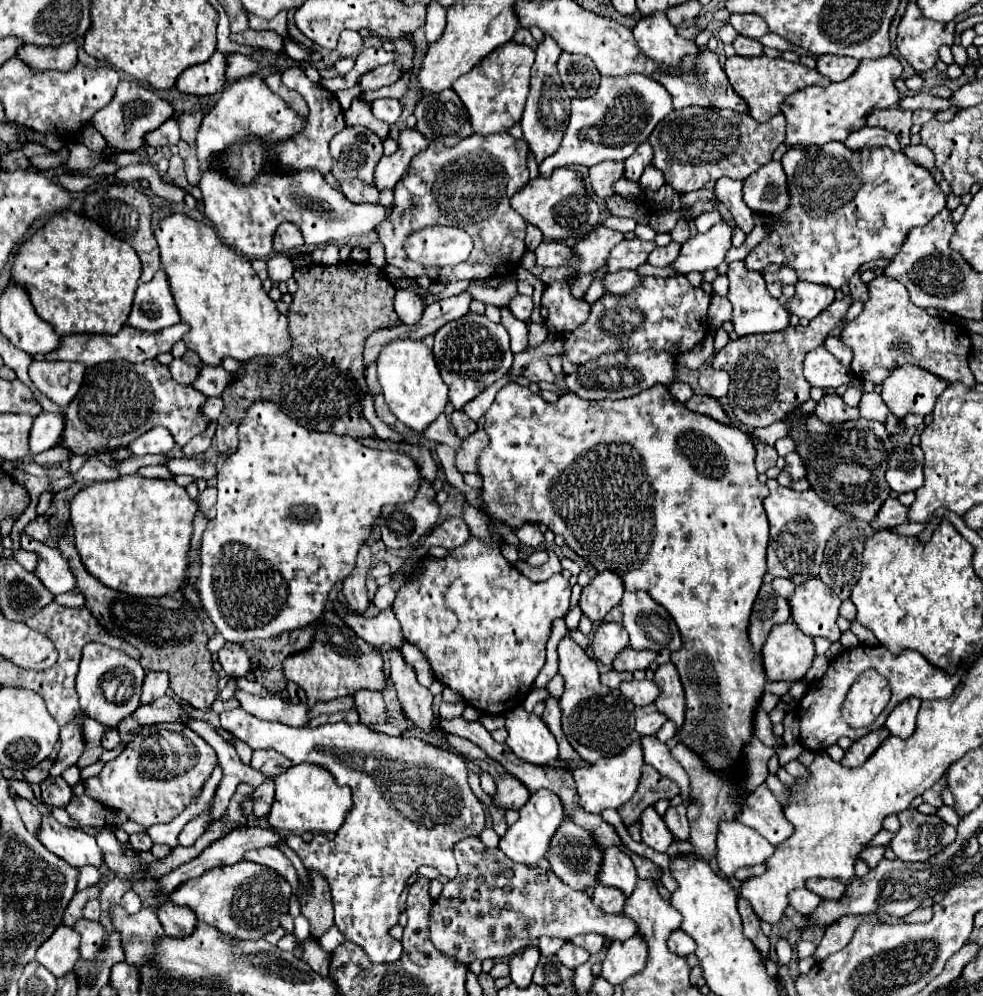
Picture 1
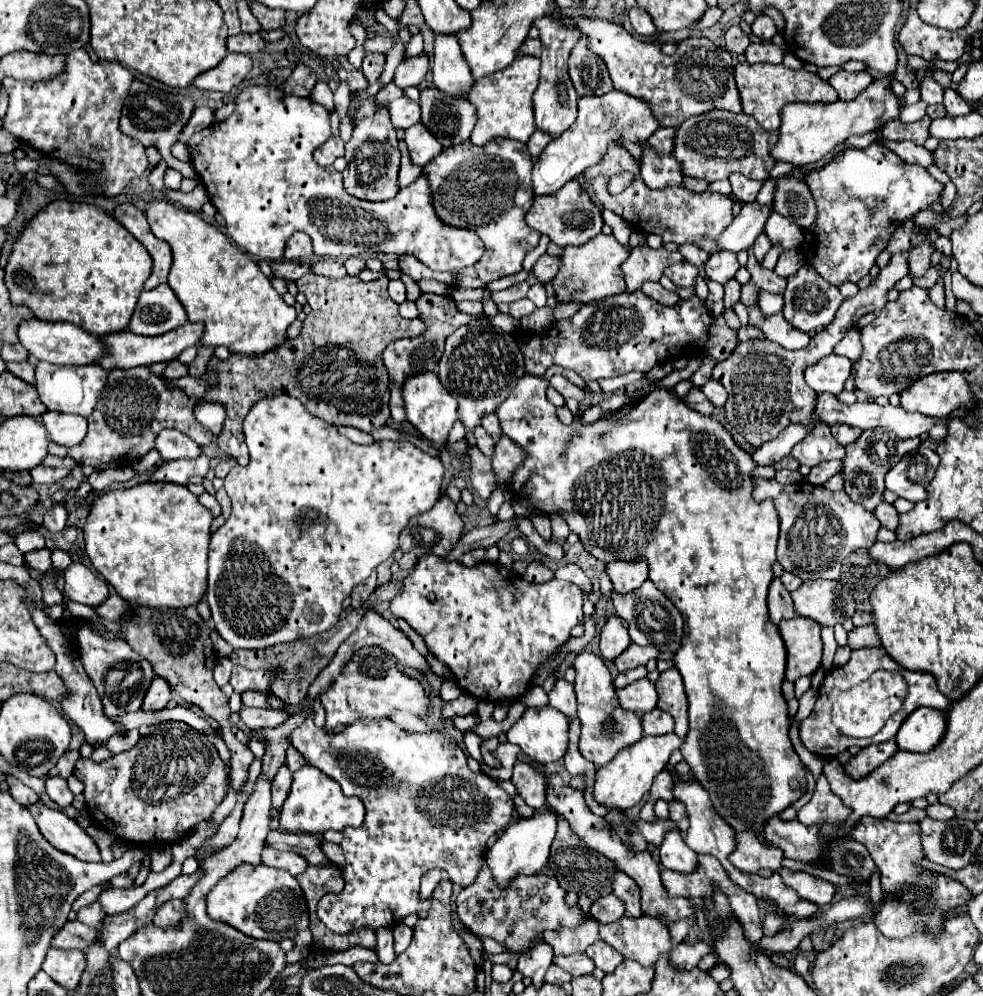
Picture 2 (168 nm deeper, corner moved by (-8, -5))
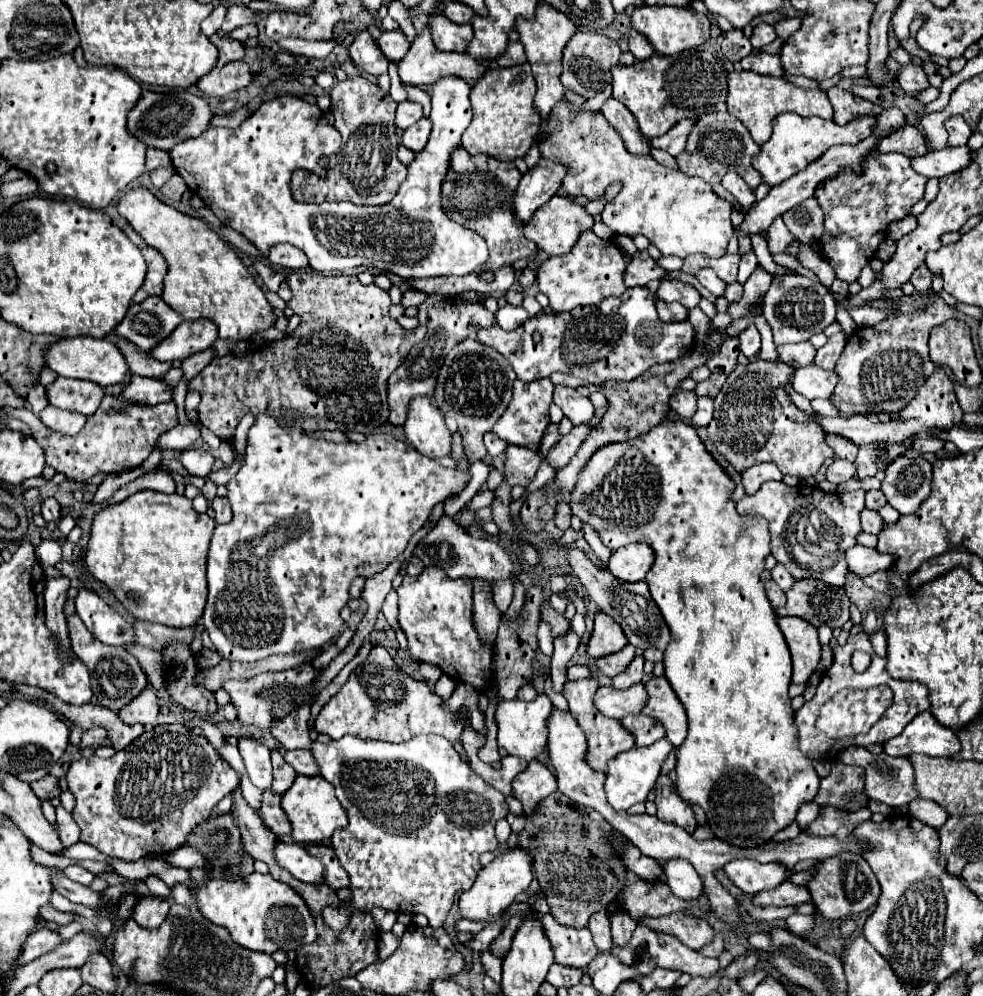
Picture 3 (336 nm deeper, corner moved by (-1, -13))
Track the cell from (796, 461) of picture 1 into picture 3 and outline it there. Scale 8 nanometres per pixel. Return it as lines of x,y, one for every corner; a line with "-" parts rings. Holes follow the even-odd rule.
833,460
833,464
827,468
827,480
833,484
843,484
855,476
855,464
847,460

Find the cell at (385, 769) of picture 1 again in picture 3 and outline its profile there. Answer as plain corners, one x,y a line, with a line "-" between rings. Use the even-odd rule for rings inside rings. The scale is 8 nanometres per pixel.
433,734
415,736
405,744
345,736
339,742
313,742
311,752
319,764
319,774
333,782
339,802
349,816
349,826
333,834
331,846
351,876
353,898
345,906
327,906
323,910
325,924
333,930
343,930
351,912
369,912
381,906
403,914
423,914
431,928
441,928
455,894
473,886
481,870
479,856
483,852
495,852
499,846
495,824
509,814
505,796
463,762
451,742

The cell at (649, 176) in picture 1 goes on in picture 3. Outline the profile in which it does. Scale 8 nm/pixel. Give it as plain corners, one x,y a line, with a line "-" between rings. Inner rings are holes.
611,96
603,104
601,112
607,118
607,122
619,132
619,136
623,138
623,142
631,154
649,154
649,144
643,140
641,130
639,130
637,122
633,120
633,114
629,114
629,110
625,110
625,106
621,102
617,102

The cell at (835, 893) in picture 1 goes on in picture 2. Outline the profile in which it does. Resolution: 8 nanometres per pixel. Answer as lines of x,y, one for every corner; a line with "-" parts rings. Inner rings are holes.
782,868
780,876
786,886
792,886
804,900
810,900
818,906
828,906
836,894
836,888
830,882
806,872
790,872

